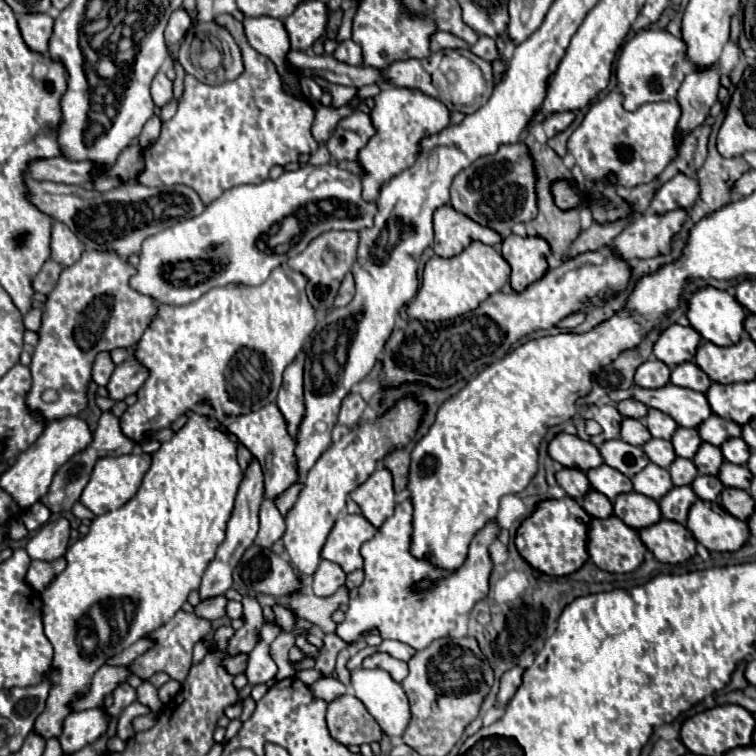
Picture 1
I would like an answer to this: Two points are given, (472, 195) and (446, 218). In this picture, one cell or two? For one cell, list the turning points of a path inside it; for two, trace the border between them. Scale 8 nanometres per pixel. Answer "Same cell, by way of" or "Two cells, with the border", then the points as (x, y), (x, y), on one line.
Two cells, with the border (452, 206), (453, 209), (465, 214), (474, 222), (495, 230), (503, 239)

